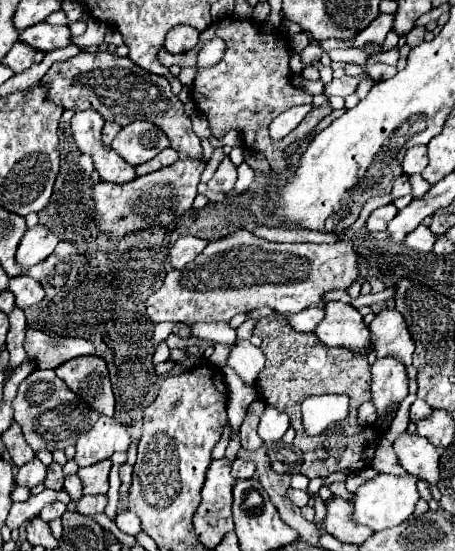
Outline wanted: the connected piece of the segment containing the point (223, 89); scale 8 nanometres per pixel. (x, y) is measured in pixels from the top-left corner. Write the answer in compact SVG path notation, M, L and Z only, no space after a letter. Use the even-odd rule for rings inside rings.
M238 18L216 20L214 24L210 24L210 28L206 28L200 34L198 44L190 52L170 54L166 48L162 48L162 52L158 52L158 60L164 66L178 64L180 68L186 68L186 66L194 68L196 78L194 78L194 84L190 86L190 94L192 94L196 108L202 114L206 114L212 134L218 140L222 140L230 130L238 130L240 134L244 134L244 148L262 152L266 156L266 160L270 162L274 174L284 170L288 164L288 158L284 156L286 146L306 138L312 132L312 128L324 116L328 116L332 112L330 106L314 108L314 112L308 112L306 118L286 138L282 138L282 140L270 138L270 134L268 134L270 122L292 106L312 104L312 96L292 86L292 70L288 66L290 48L288 48L286 38L280 32L262 34L260 24L254 24L252 20L238 20ZM214 38L222 38L226 42L224 58L214 66L202 68L202 66L198 66L198 52L202 50L202 46L206 42L210 42Z

